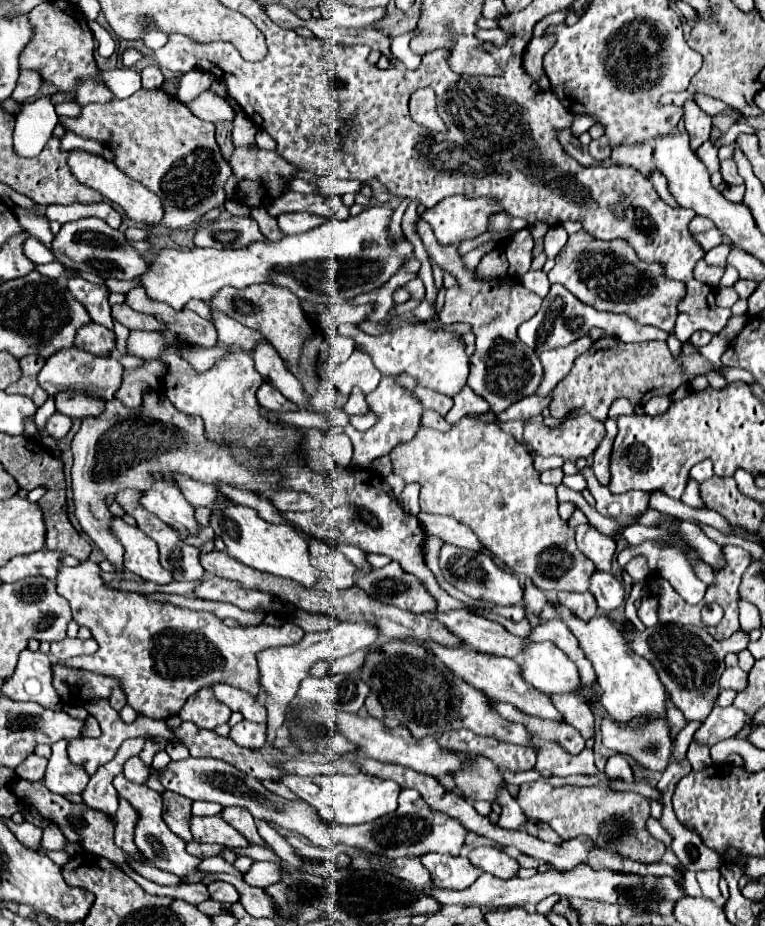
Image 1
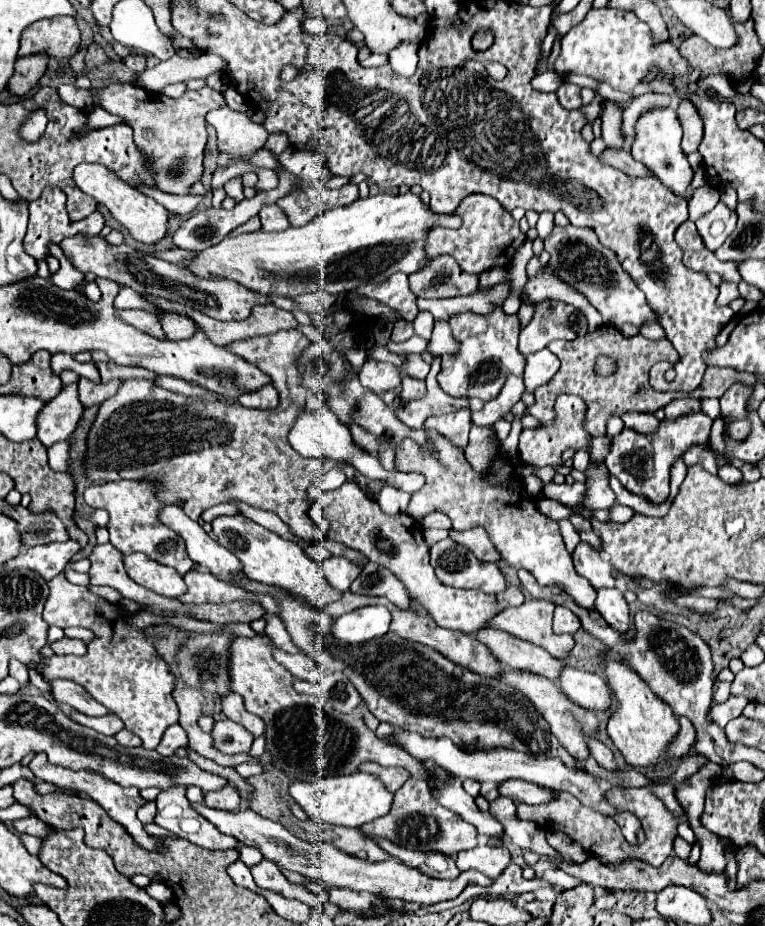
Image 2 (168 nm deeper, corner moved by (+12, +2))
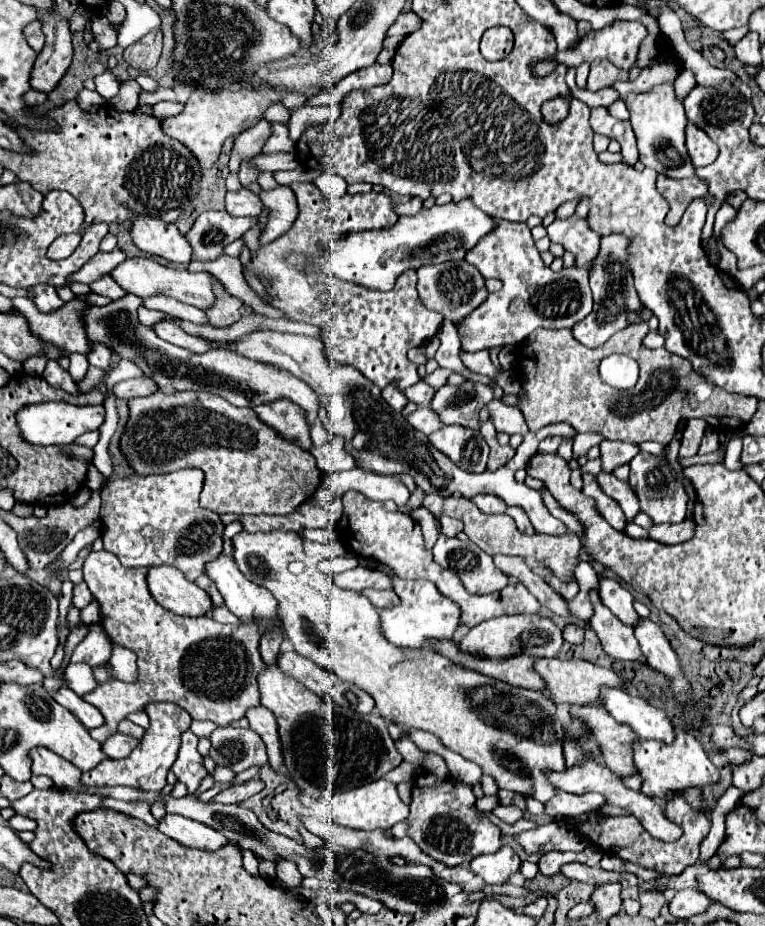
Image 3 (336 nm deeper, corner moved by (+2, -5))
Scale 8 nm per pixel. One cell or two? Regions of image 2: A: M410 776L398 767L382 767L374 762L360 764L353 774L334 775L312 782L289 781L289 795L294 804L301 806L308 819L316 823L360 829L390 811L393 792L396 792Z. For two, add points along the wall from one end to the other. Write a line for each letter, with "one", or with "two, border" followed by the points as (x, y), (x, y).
A: two, border (358, 771), (372, 773), (392, 793)

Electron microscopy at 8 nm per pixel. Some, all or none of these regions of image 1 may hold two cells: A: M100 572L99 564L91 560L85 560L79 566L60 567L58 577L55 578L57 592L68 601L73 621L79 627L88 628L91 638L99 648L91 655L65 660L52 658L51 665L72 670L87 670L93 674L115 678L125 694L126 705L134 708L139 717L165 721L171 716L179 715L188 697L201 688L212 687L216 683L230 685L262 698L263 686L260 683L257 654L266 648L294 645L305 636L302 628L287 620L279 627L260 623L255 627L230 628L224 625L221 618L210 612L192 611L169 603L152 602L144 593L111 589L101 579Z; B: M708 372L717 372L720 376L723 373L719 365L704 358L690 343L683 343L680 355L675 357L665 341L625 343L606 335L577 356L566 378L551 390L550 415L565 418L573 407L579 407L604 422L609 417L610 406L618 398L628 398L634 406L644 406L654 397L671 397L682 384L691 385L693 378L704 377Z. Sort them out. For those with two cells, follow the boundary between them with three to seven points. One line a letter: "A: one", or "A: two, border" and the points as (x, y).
A: one
B: one

